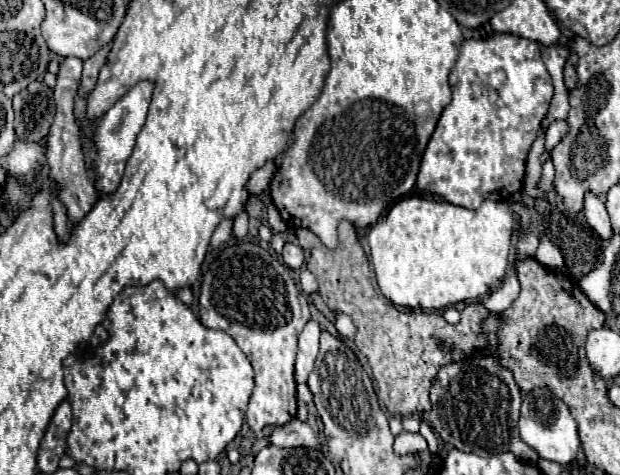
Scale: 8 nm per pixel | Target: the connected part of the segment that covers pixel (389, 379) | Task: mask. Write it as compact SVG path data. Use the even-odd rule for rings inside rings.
M341 221L337 249L327 249L309 229L297 229L295 235L301 247L311 249L307 269L315 273L319 295L327 307L335 313L345 313L355 321L355 345L369 361L379 404L381 406L381 401L385 401L389 413L401 417L427 413L431 409L429 389L437 371L443 365L469 357L471 353L489 349L483 333L483 319L491 313L481 303L467 305L461 321L449 325L439 313L423 313L421 309L403 311L381 297L371 283L369 259L349 221Z

